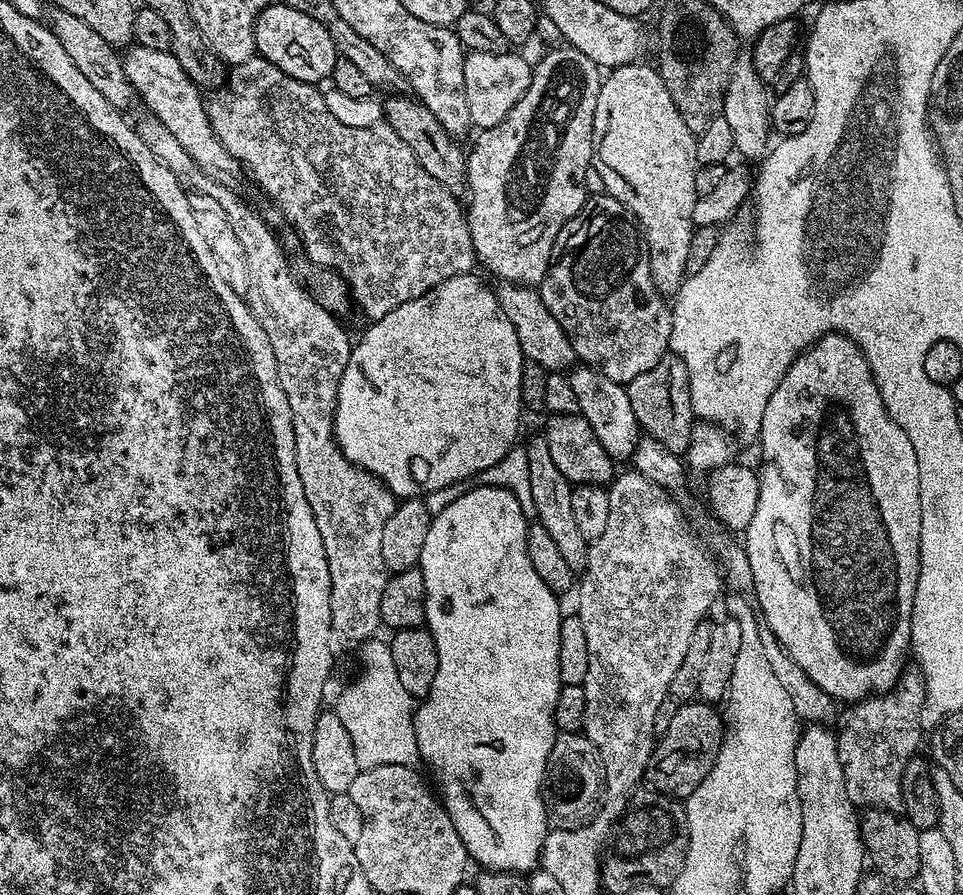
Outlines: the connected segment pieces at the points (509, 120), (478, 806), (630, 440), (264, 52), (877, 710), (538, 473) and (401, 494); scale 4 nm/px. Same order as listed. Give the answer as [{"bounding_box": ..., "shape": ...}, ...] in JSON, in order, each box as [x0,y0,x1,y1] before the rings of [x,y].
[{"bounding_box":[466,46,602,286],"shape":[[[567,46],[559,47],[554,49],[553,52],[546,53],[540,61],[535,61],[530,86],[526,90],[526,94],[522,94],[518,106],[514,106],[514,110],[510,110],[510,114],[506,114],[506,118],[502,122],[498,122],[498,126],[483,129],[479,133],[480,137],[472,144],[472,152],[470,148],[467,153],[468,186],[466,192],[468,195],[467,200],[469,200],[468,204],[466,200],[466,215],[470,238],[476,251],[477,261],[481,265],[484,263],[497,276],[497,281],[500,282],[511,282],[525,286],[539,285],[540,281],[544,279],[549,264],[552,263],[552,248],[556,244],[556,239],[562,230],[562,226],[570,218],[574,218],[580,213],[581,206],[589,197],[587,189],[584,188],[583,178],[592,162],[592,127],[594,126],[594,110],[598,106],[598,90],[600,89],[602,72],[601,69],[596,67],[596,63],[593,60],[586,58],[586,54],[582,54],[582,50]]]},{"bounding_box":[414,486,562,874],"shape":[[[479,486],[480,488],[472,488],[469,492],[457,495],[441,513],[433,515],[430,530],[426,530],[426,542],[422,545],[422,554],[420,555],[419,570],[422,574],[422,582],[424,583],[424,605],[426,606],[426,618],[424,623],[428,632],[434,638],[434,646],[438,650],[438,674],[434,674],[434,686],[430,686],[428,695],[423,697],[422,703],[416,709],[416,717],[414,718],[414,734],[418,750],[420,751],[420,760],[422,764],[432,771],[431,783],[434,785],[435,791],[438,793],[439,799],[442,801],[445,810],[448,811],[450,821],[454,824],[459,838],[465,844],[465,849],[469,857],[473,861],[475,859],[480,863],[479,867],[484,870],[494,872],[514,872],[517,874],[528,874],[540,864],[540,851],[544,845],[545,838],[548,837],[550,831],[550,821],[548,819],[548,811],[544,808],[544,770],[546,762],[550,758],[550,750],[554,746],[558,729],[556,727],[556,719],[554,719],[554,706],[558,702],[558,694],[561,690],[560,675],[558,674],[558,638],[560,637],[560,622],[562,619],[562,611],[560,612],[560,604],[557,593],[552,591],[550,586],[546,586],[546,582],[542,578],[538,578],[538,570],[534,570],[534,562],[530,562],[530,554],[528,553],[528,526],[529,517],[524,514],[522,506],[519,505],[518,498],[514,496],[508,488],[497,488]]]},{"bounding_box":[567,366,642,461],"shape":[[[587,366],[573,367],[567,373],[567,377],[570,386],[574,386],[574,395],[578,398],[579,415],[583,416],[586,422],[590,422],[598,442],[602,442],[602,450],[606,450],[606,454],[611,456],[613,461],[631,461],[636,443],[641,438],[642,429],[634,418],[627,387]]]},{"bounding_box":[254,2,336,85],"shape":[[[282,2],[265,6],[256,19],[254,42],[259,55],[295,80],[319,85],[320,80],[327,81],[334,70],[336,47],[326,26],[322,26],[322,22],[314,22],[310,14],[294,10],[294,6],[286,6]]]},{"bounding_box":[836,668,925,806],"shape":[[[911,668],[901,673],[895,688],[873,694],[857,701],[836,738],[836,753],[843,770],[843,784],[852,804],[867,806],[896,806],[903,803],[901,784],[907,767],[911,765],[924,727],[921,714],[925,702],[923,675]]]},{"bounding_box":[523,434,590,574],"shape":[[[536,434],[528,440],[528,444],[523,445],[523,450],[527,457],[527,469],[530,472],[531,497],[534,500],[535,519],[550,533],[550,538],[554,538],[555,545],[558,546],[562,559],[566,566],[570,566],[573,574],[583,573],[588,561],[588,549],[590,541],[582,538],[582,533],[578,531],[574,514],[570,503],[570,494],[573,484],[558,470],[554,458],[550,454],[550,446],[542,434]]]},{"bounding_box":[336,274,524,500],"shape":[[[476,274],[467,276],[451,276],[436,288],[431,288],[424,296],[402,302],[390,314],[380,320],[373,320],[369,328],[357,339],[352,346],[352,353],[346,362],[346,370],[342,374],[342,382],[338,386],[336,399],[336,447],[351,464],[359,464],[366,472],[372,473],[380,483],[386,485],[388,491],[400,500],[424,498],[429,492],[452,488],[471,476],[479,477],[487,468],[494,466],[500,459],[505,458],[517,443],[516,435],[520,432],[520,412],[522,413],[522,366],[524,351],[518,342],[518,334],[514,334],[514,326],[510,318],[502,310],[495,291],[487,288]]]}]

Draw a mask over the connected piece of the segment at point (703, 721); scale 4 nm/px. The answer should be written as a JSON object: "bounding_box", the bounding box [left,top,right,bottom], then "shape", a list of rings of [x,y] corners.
{"bounding_box":[646,702,726,798],"shape":[[[708,702],[684,704],[670,718],[670,726],[659,733],[655,741],[652,757],[648,760],[646,780],[655,791],[663,796],[686,798],[698,790],[698,786],[710,774],[714,762],[718,758],[718,750],[724,741],[726,720],[715,712]]]}

